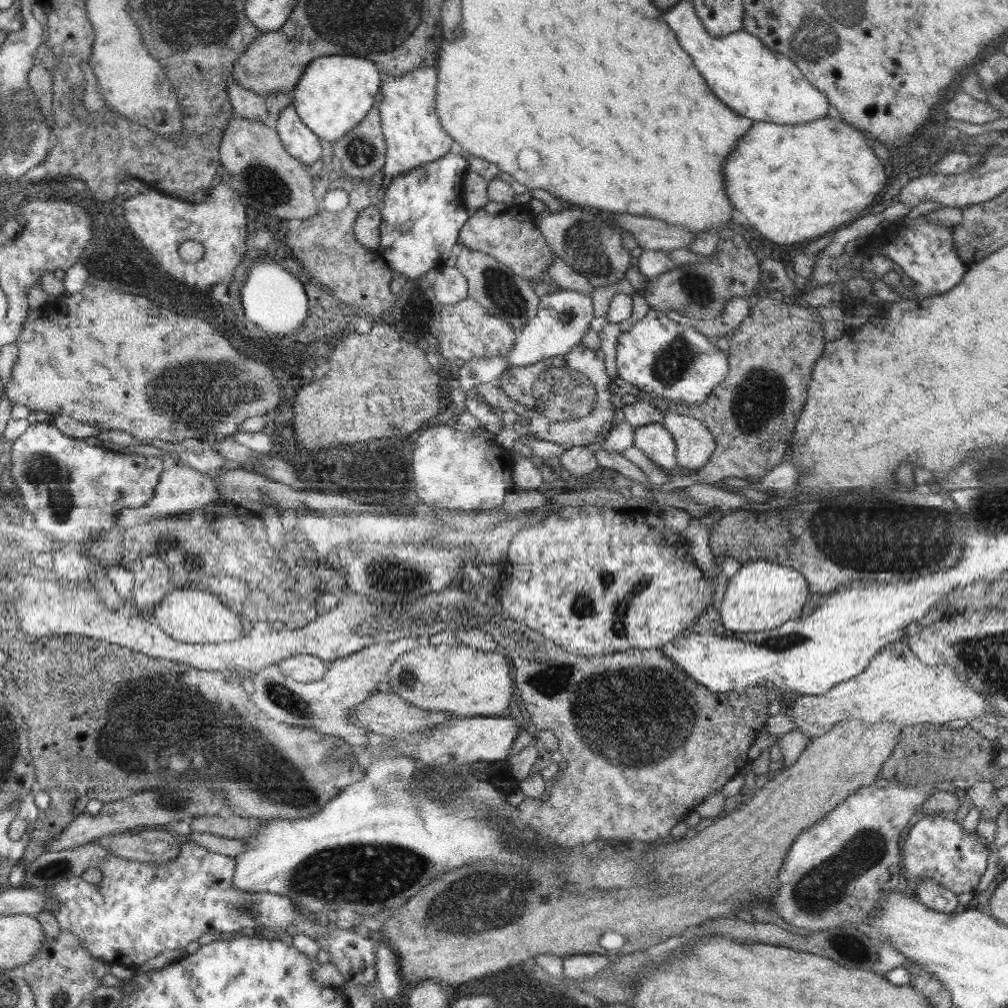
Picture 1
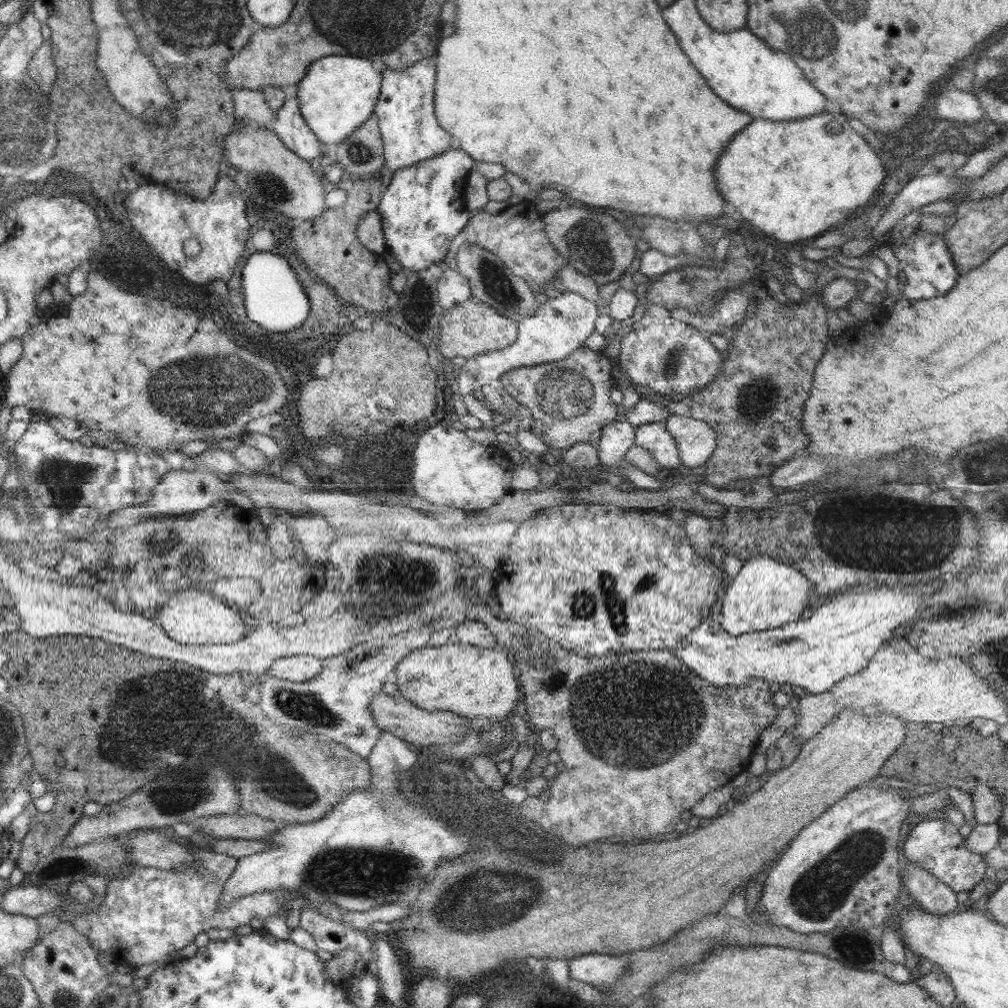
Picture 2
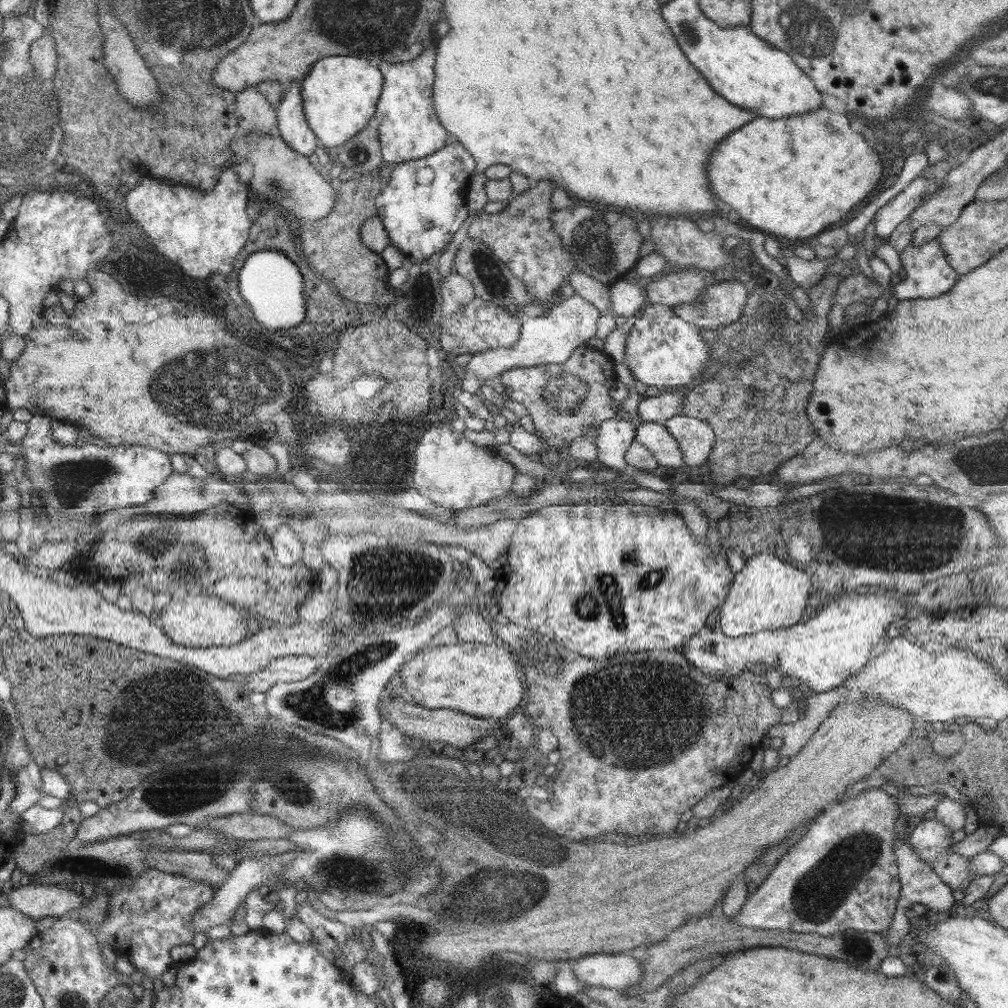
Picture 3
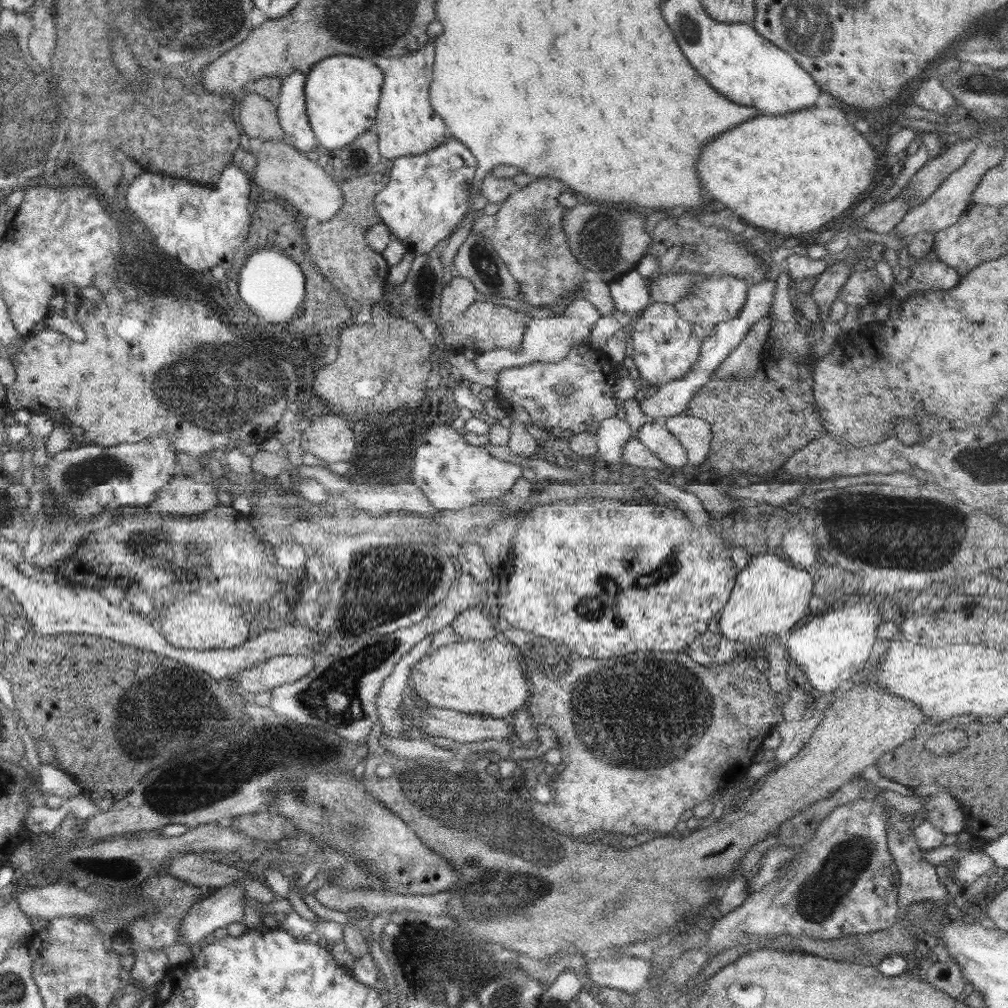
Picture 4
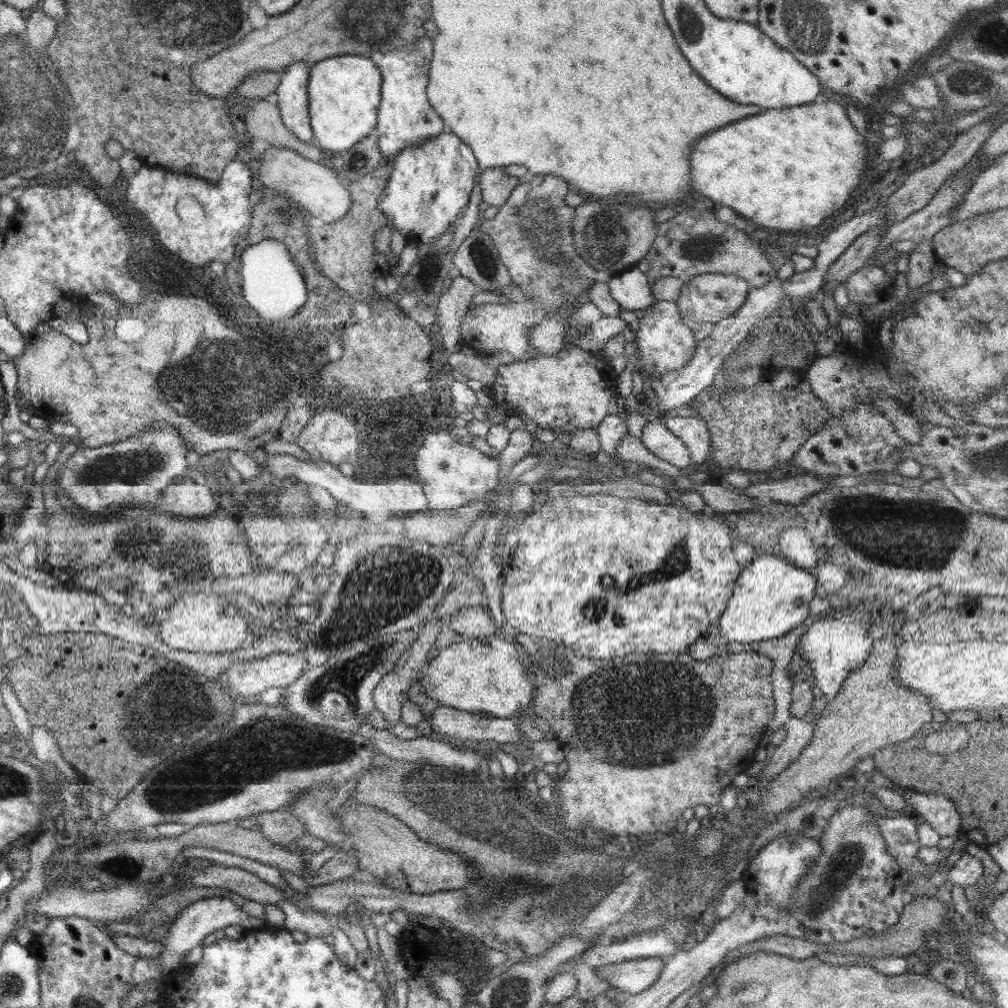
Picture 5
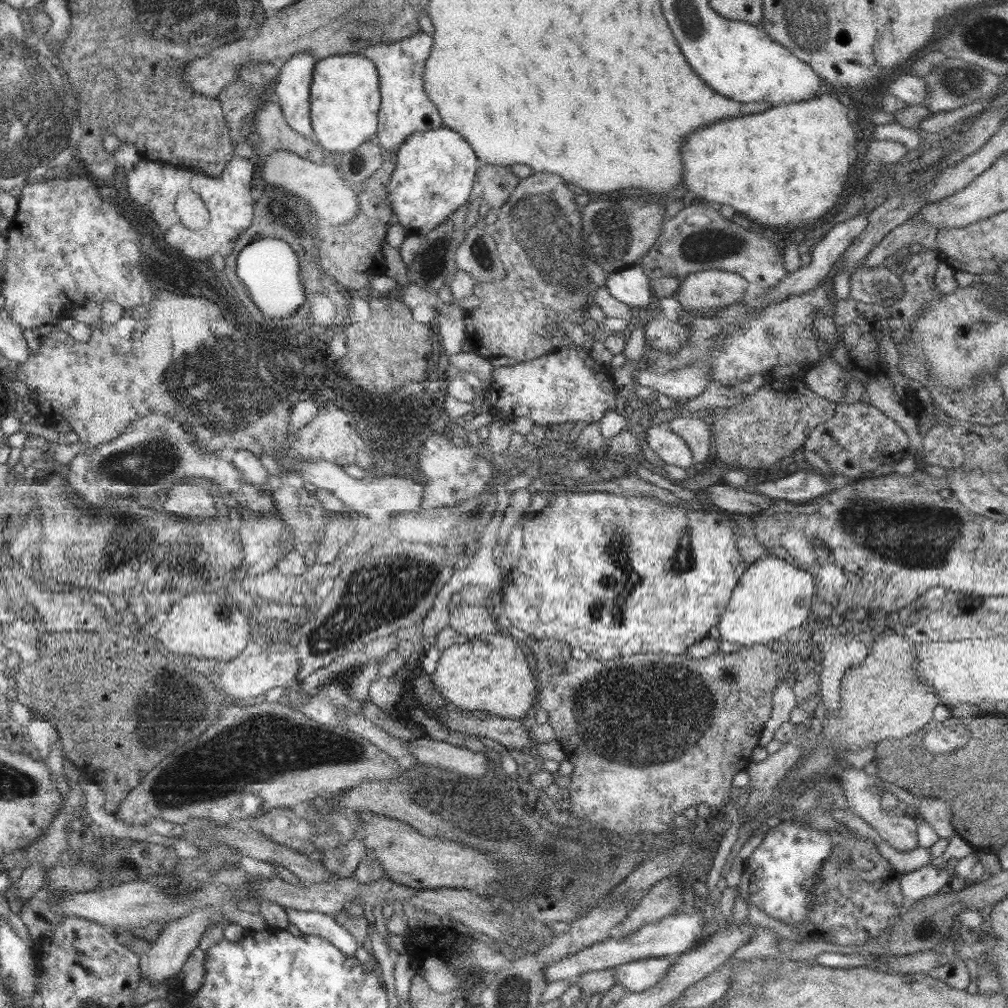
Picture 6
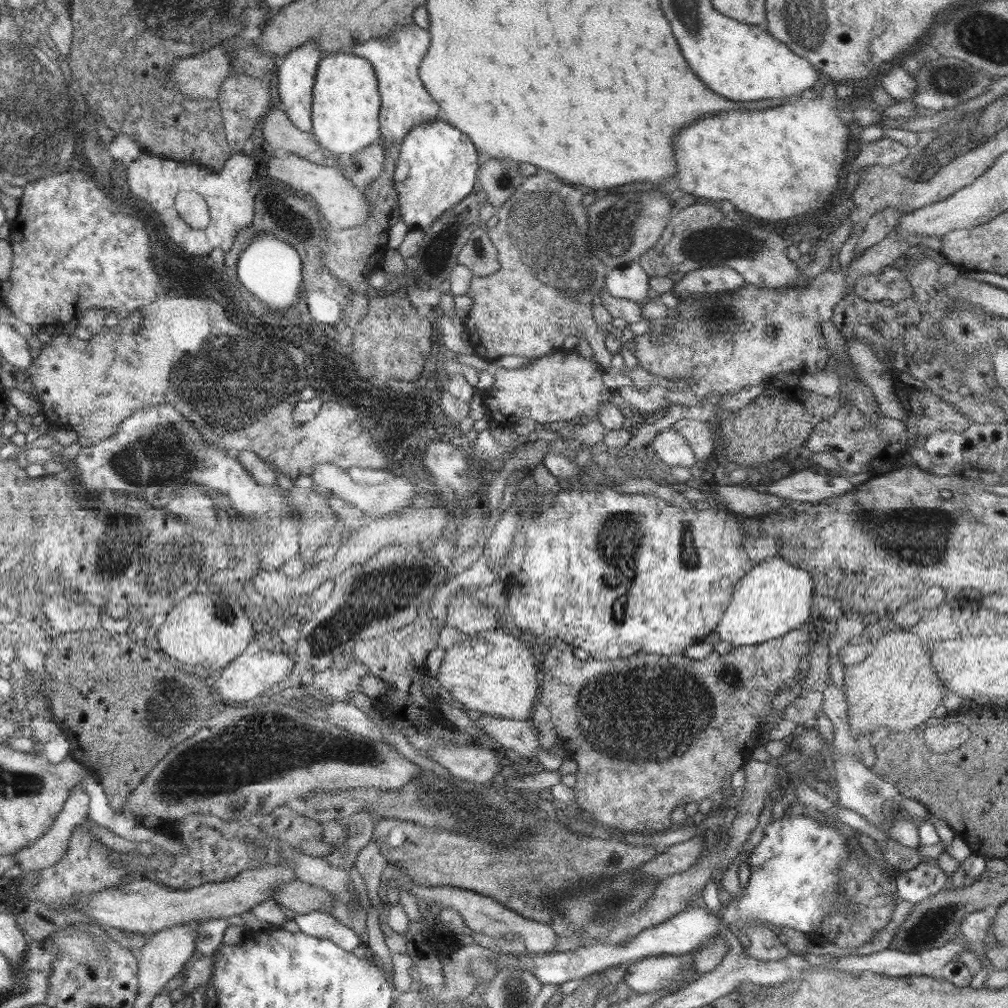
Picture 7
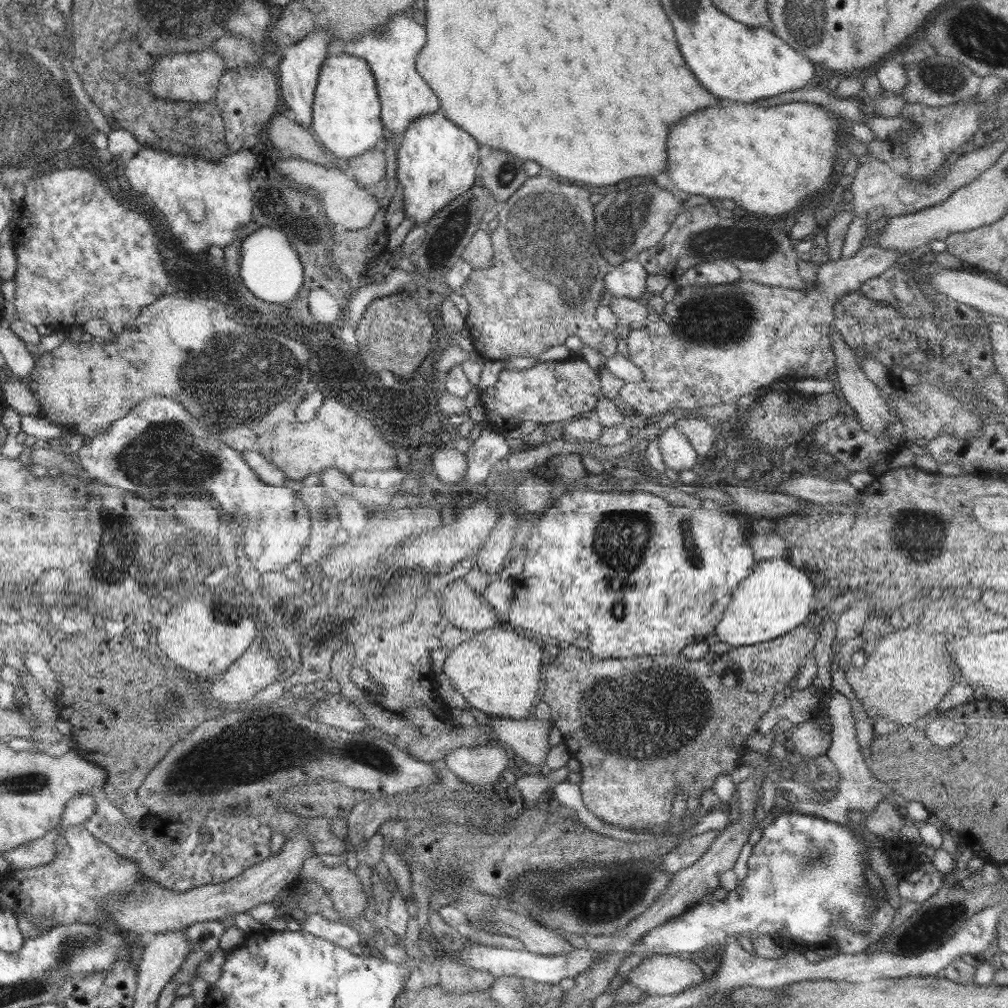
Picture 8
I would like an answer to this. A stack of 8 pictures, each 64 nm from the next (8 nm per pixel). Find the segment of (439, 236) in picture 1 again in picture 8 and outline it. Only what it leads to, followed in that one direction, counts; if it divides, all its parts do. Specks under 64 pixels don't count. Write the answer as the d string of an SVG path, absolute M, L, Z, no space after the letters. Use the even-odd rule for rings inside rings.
M444 111L422 116L403 133L397 153L396 179L403 186L406 216L415 224L426 224L476 181L480 144L462 128L455 126Z

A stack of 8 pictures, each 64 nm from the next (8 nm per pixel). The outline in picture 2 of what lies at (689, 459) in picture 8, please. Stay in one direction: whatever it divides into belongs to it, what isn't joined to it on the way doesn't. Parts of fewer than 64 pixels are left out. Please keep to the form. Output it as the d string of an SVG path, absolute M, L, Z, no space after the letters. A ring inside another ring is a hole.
M664 422L646 423L635 427L635 444L648 450L663 470L681 464L678 445L666 430Z

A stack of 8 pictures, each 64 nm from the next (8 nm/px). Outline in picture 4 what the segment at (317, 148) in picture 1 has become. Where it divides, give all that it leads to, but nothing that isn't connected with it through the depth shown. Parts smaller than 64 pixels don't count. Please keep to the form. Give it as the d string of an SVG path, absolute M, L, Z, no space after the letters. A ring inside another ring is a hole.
M292 72L283 79L279 91L280 103L277 107L279 124L291 139L291 146L299 152L316 148L314 144L318 144L306 113L306 78L302 72Z

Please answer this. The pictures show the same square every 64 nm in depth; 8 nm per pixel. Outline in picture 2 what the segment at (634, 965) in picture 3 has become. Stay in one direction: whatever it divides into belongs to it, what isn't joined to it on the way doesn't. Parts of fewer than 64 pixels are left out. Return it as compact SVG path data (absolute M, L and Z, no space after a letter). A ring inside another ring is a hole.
M587 954L568 959L570 978L592 984L594 987L612 986L628 972L629 960L617 955Z

